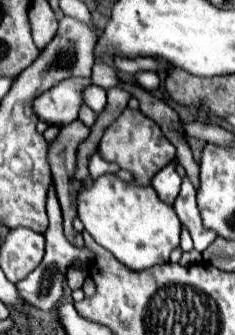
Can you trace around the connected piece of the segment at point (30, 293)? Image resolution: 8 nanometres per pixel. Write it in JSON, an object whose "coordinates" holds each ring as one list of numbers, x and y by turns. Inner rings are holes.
{"coordinates":[[51,186,49,188,49,198,47,198,47,214,49,214,49,228,45,232,45,238,47,238,47,246,45,246,45,258,43,262,27,276,23,278,19,284,17,284,17,290,21,290,21,298,31,304,31,306,37,306,41,310,51,310,57,300,61,298,63,294,63,278,65,278,65,272,69,268,69,264,73,260,83,260,83,262,89,262,93,260,93,254,89,250,77,250,73,248,65,236,63,236,63,218,61,218,61,208,59,208,59,202,57,202,57,196,55,196,55,188]]}

